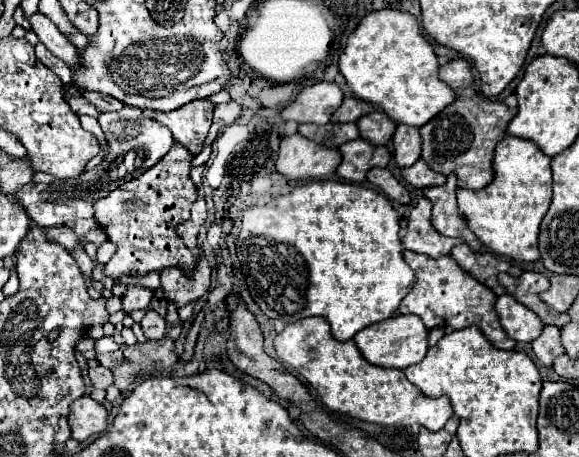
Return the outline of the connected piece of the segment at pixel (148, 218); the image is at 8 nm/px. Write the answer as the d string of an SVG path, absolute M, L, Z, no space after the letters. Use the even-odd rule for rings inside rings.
M175 143L155 167L111 191L107 197L95 201L97 223L105 229L109 241L117 243L117 253L103 269L105 275L119 279L131 271L145 275L171 265L183 265L187 273L191 271L191 267L195 265L195 257L191 255L191 251L187 251L183 241L173 235L173 229L189 219L189 211L199 197L197 187L189 177L191 159L193 157L189 155L189 151L183 145ZM127 201L133 203L131 215L127 215L125 211Z

